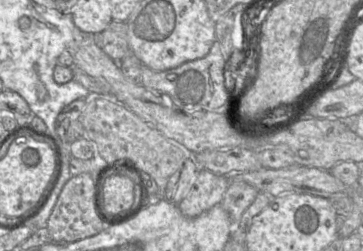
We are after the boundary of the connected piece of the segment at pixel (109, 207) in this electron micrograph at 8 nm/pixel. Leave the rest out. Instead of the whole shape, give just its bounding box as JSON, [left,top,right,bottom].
[99,174,134,215]

